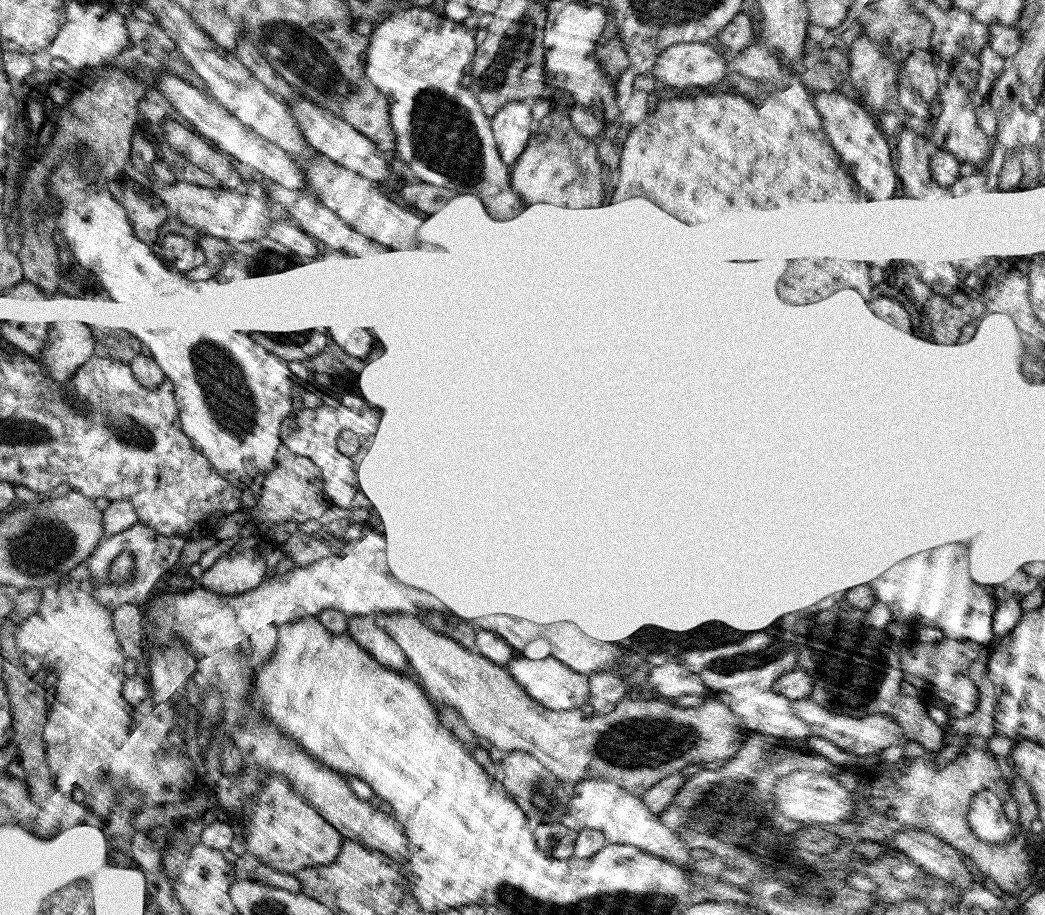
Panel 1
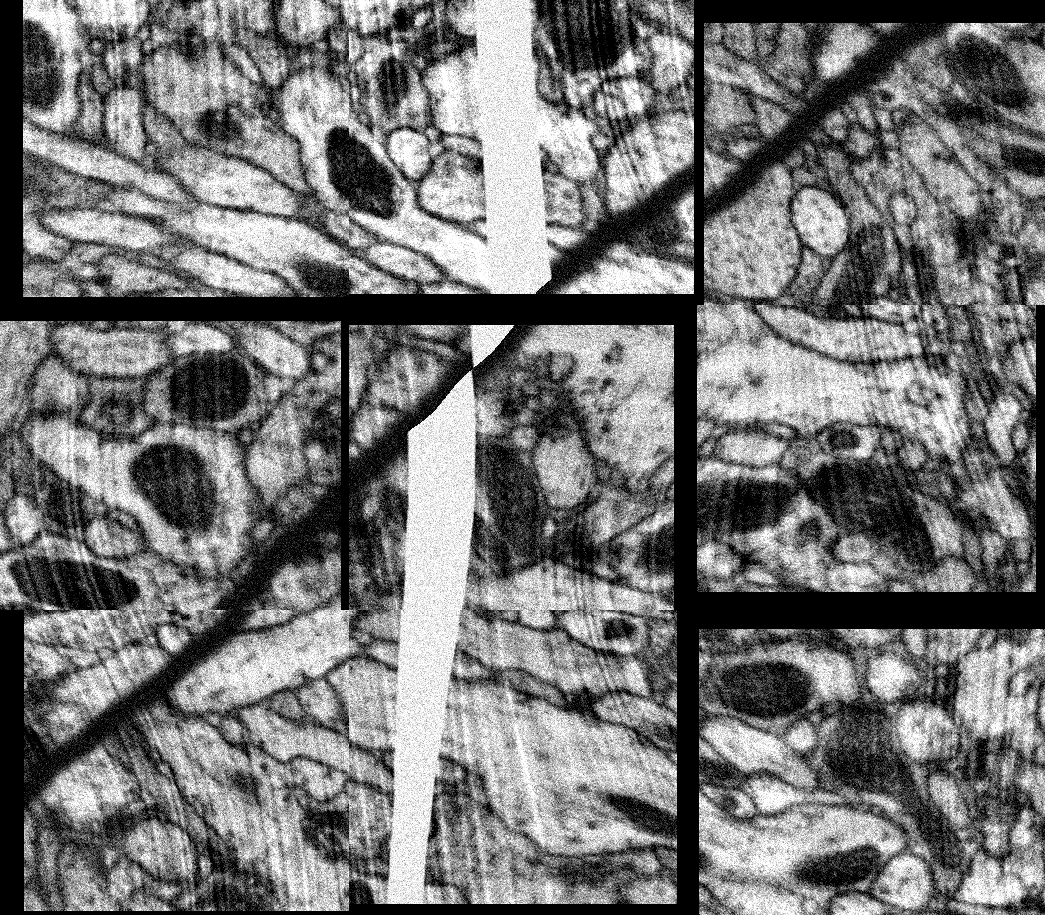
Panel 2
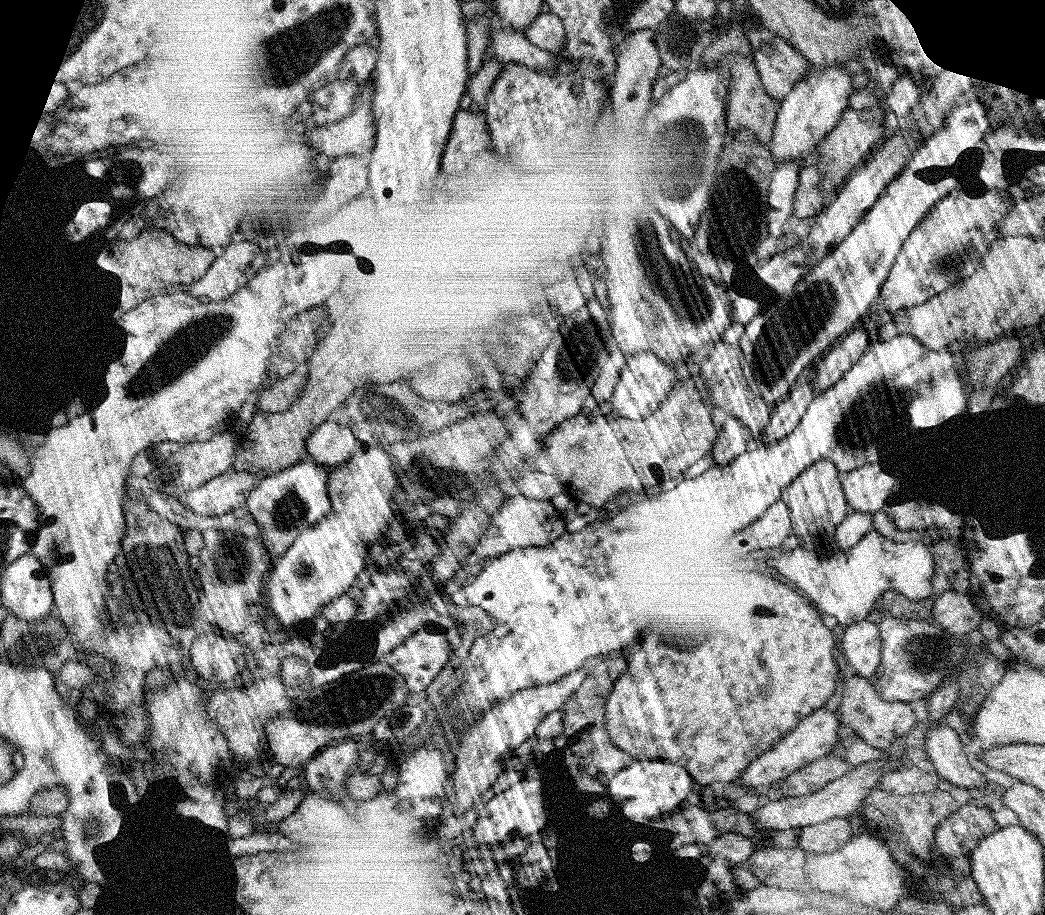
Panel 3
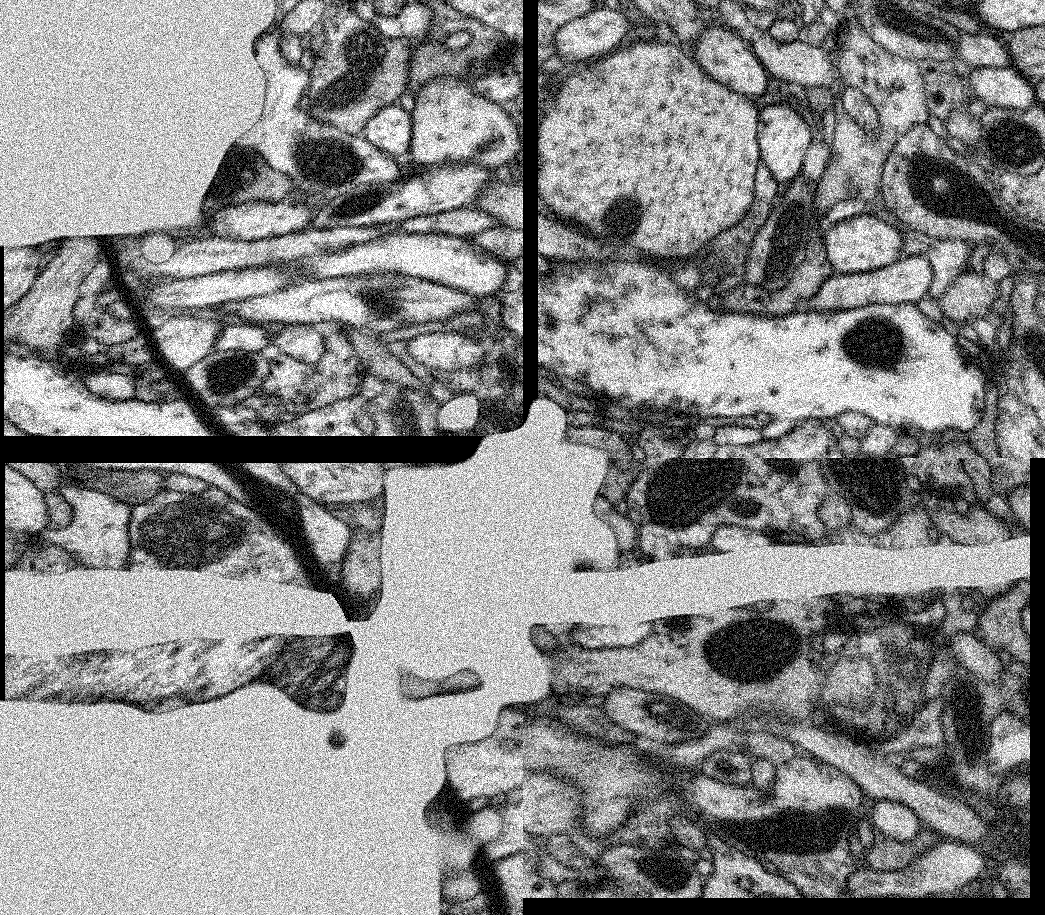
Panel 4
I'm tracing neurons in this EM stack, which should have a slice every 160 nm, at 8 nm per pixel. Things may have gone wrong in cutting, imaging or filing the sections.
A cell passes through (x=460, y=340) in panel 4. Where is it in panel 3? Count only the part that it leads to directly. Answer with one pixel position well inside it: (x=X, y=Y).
(x=644, y=385)

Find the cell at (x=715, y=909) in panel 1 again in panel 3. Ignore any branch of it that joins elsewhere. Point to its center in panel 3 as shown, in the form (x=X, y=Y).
(x=25, y=589)

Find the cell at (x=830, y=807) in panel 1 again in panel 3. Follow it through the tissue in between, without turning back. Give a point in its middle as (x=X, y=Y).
(x=180, y=366)

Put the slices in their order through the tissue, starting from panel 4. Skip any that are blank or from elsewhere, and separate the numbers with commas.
4, 1, 2, 3

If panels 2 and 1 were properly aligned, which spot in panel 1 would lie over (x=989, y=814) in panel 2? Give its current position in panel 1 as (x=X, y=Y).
(x=898, y=888)

